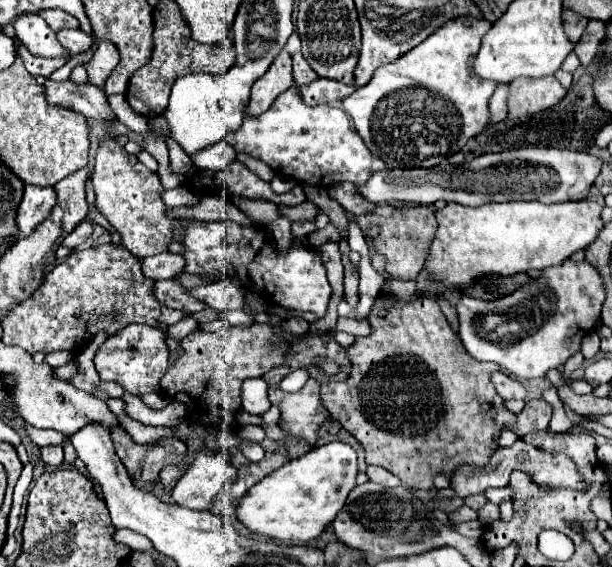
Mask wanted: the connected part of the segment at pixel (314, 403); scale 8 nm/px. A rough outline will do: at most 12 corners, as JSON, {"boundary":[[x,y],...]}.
{"boundary":[[313,378],[297,392],[269,386],[279,428],[315,444],[331,420]]}

